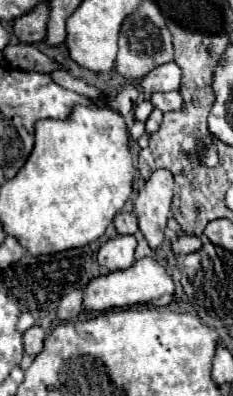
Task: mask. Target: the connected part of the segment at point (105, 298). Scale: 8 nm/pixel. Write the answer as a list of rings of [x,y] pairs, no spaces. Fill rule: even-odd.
[[[143,257],[137,259],[129,269],[125,271],[115,271],[103,277],[93,279],[85,287],[85,307],[89,311],[105,311],[105,309],[123,309],[123,307],[133,307],[141,303],[149,303],[151,307],[165,307],[173,301],[175,295],[175,283],[171,275],[165,271],[165,267],[155,261],[153,257]]]

